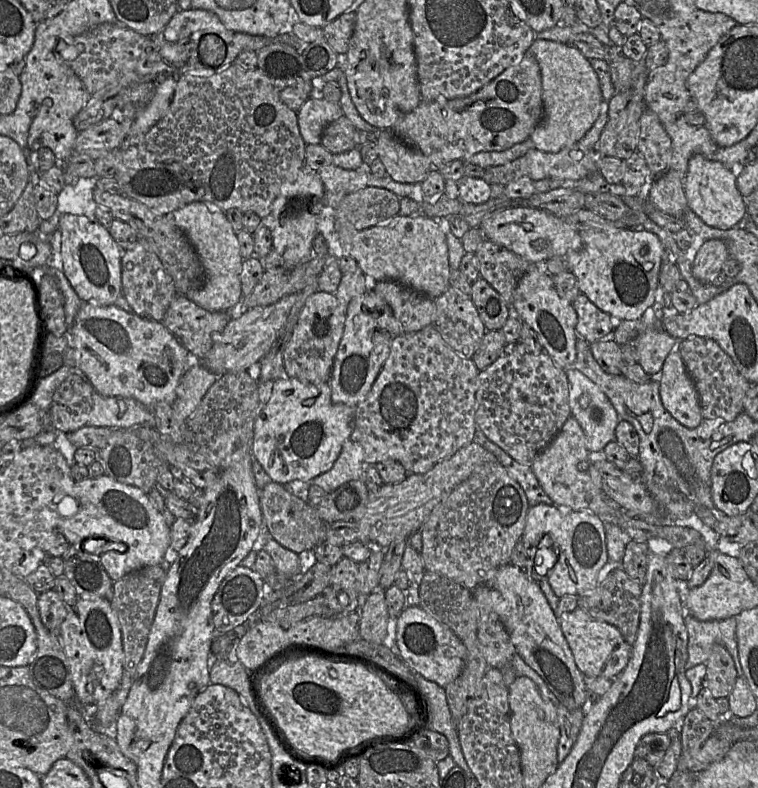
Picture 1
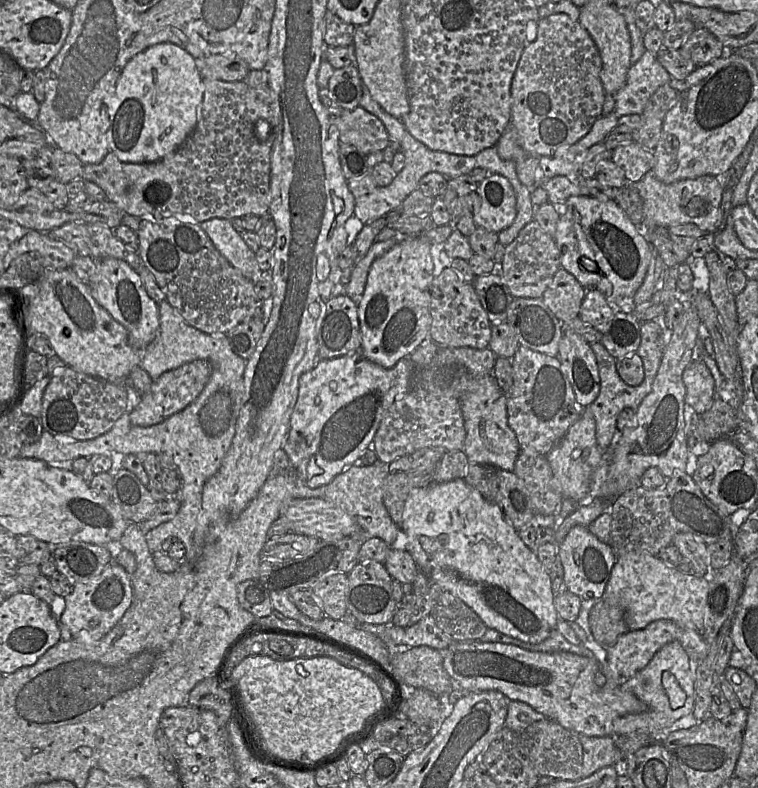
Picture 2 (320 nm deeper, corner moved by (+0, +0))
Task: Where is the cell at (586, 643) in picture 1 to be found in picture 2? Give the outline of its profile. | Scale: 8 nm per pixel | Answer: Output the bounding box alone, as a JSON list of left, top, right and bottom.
[606,620,707,679]

